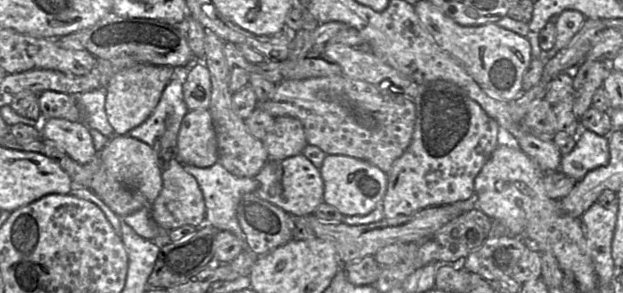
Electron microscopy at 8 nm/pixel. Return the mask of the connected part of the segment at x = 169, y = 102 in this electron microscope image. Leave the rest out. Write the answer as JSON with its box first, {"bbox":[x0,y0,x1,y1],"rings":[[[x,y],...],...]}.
{"bbox":[127,67,189,153],"rings":[[[189,67],[174,68],[172,78],[166,85],[156,107],[150,116],[142,124],[130,130],[127,135],[142,141],[151,147],[153,147],[156,140],[160,136],[164,135],[165,138],[168,139],[168,143],[170,143],[171,148],[174,149],[174,153],[176,153],[177,137],[181,122],[185,114],[189,111],[183,99],[184,73],[188,69]]]}

